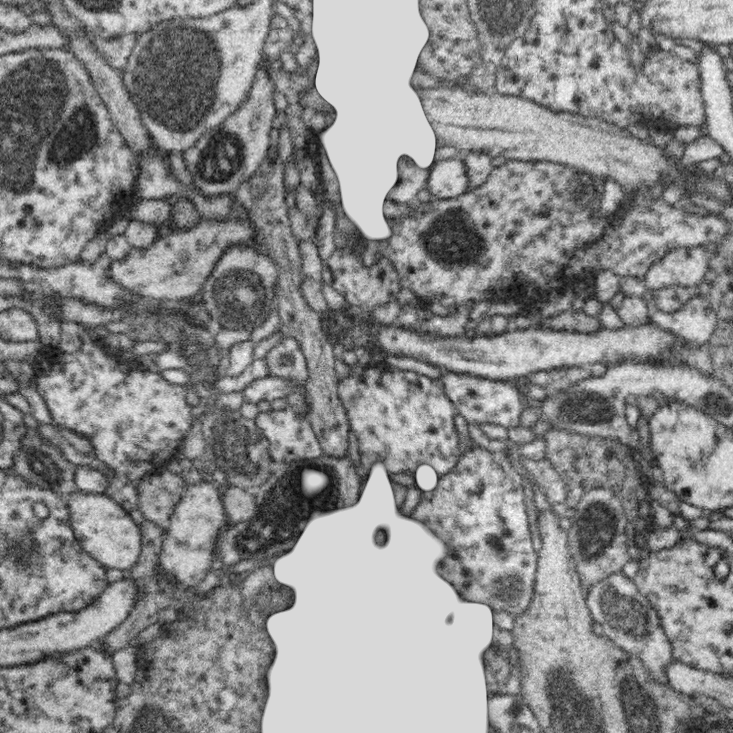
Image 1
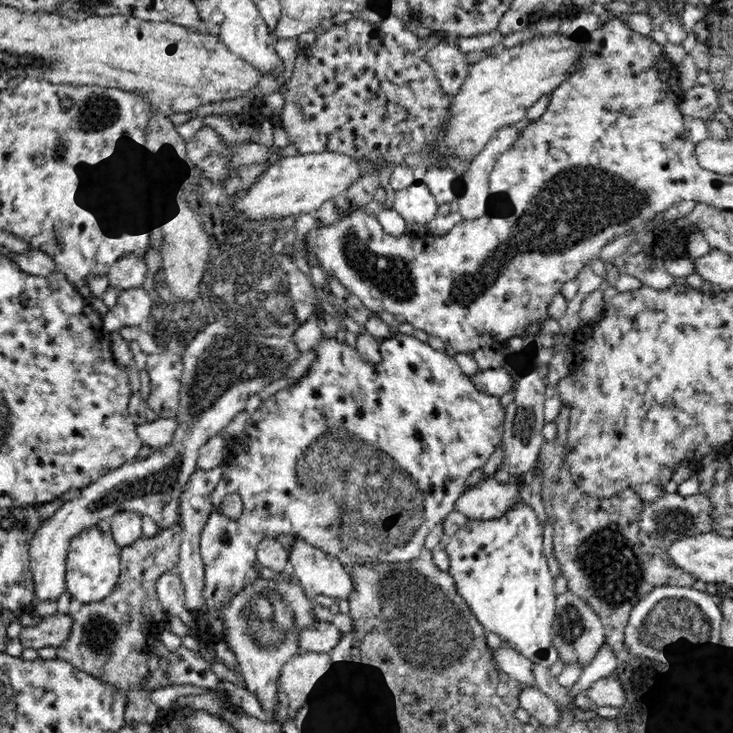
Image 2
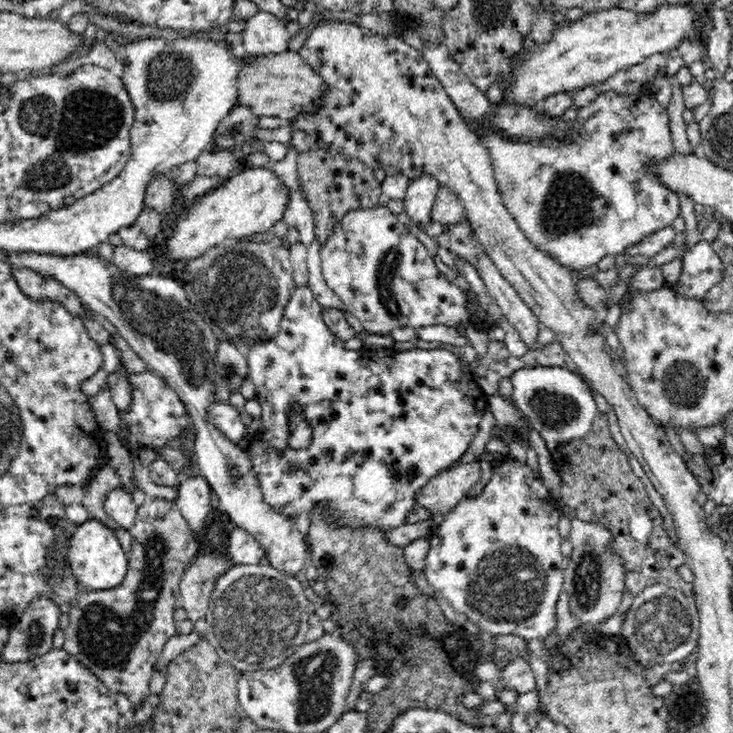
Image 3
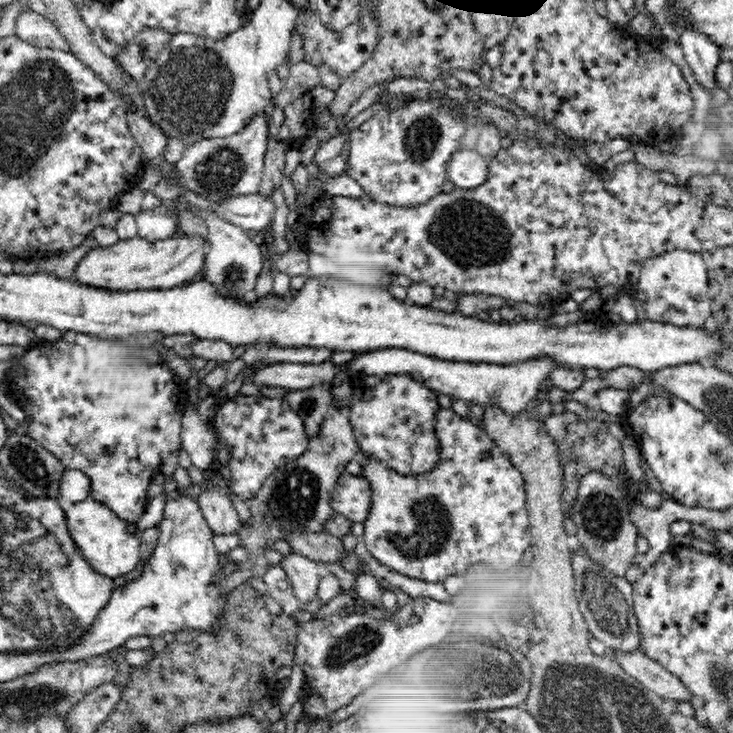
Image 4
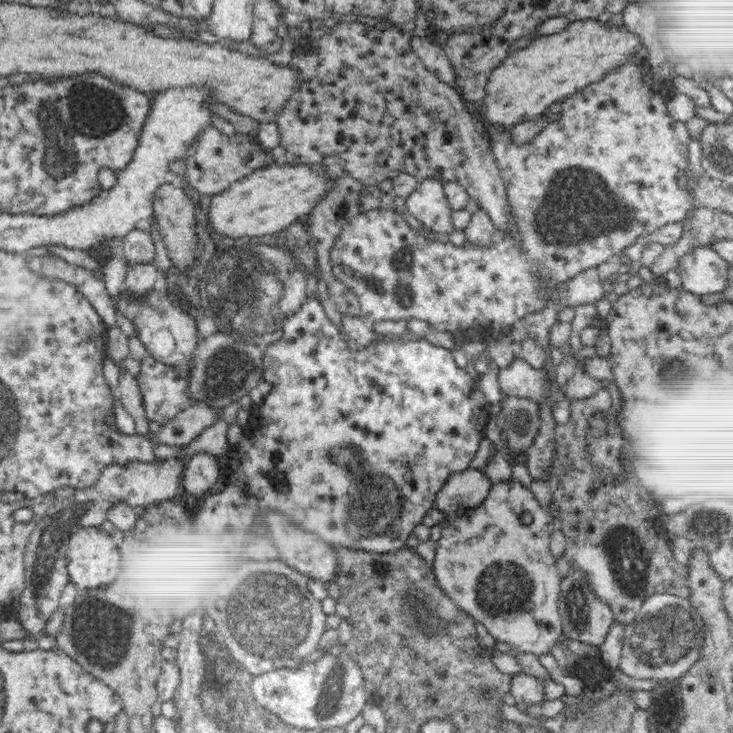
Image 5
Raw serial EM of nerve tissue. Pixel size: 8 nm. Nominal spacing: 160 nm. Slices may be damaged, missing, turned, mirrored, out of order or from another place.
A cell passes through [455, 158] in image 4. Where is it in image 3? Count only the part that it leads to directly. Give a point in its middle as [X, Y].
[421, 194]

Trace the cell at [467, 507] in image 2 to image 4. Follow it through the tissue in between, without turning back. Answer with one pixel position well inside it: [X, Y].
[354, 497]

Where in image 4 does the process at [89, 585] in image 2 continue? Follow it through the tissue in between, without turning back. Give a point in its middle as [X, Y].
[113, 547]

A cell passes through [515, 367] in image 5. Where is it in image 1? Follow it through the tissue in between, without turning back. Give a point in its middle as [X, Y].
[595, 408]

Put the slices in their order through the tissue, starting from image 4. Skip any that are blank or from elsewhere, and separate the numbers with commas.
4, 1, 3, 5, 2

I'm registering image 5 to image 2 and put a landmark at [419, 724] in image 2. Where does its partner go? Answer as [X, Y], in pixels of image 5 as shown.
[422, 719]

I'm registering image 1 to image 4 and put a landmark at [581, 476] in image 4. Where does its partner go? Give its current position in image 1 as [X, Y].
[584, 474]

